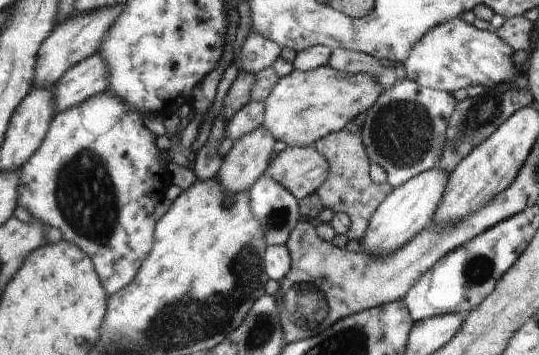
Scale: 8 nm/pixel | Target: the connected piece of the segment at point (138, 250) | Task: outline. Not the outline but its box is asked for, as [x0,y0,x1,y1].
[20,90,173,296]

